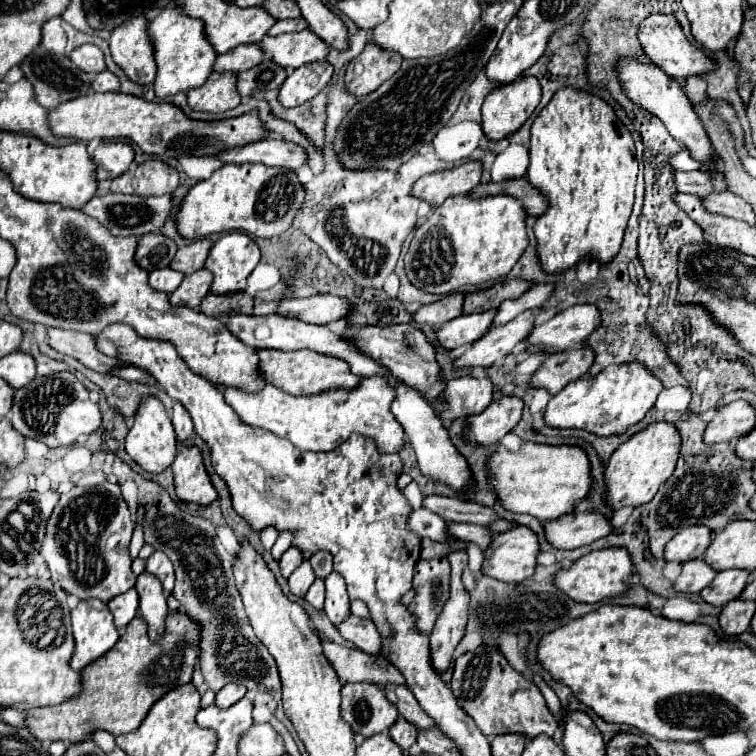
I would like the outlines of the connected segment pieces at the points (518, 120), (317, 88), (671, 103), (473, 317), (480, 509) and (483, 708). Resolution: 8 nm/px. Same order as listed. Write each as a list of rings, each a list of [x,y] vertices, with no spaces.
[[[518,77],[512,83],[496,85],[482,105],[482,129],[490,139],[514,133],[540,103],[540,83],[536,77]]]
[[[328,61],[302,65],[300,69],[294,69],[280,87],[280,101],[286,107],[302,105],[314,99],[330,83],[332,75],[334,67]]]
[[[624,59],[622,63],[618,63],[618,75],[620,75],[620,81],[624,85],[624,91],[626,95],[638,103],[640,107],[648,109],[652,115],[656,115],[664,125],[666,129],[670,131],[670,135],[686,145],[686,149],[692,153],[694,159],[698,161],[708,161],[714,153],[710,151],[710,139],[706,135],[706,129],[702,127],[698,115],[694,113],[694,107],[692,103],[688,101],[688,97],[684,95],[682,87],[670,79],[660,67],[656,65],[648,65],[648,63],[642,63],[642,61],[636,61],[636,59]]]
[[[488,309],[484,313],[468,313],[460,315],[446,325],[438,327],[438,341],[446,349],[456,349],[460,345],[478,341],[494,323],[498,309]]]
[[[426,495],[422,507],[440,515],[450,523],[476,523],[476,525],[492,525],[498,521],[498,513],[490,507],[464,501],[460,497],[444,497],[444,495]]]
[[[482,643],[478,649],[460,655],[454,665],[450,689],[486,737],[502,733],[526,733],[528,737],[546,733],[552,737],[558,729],[558,721],[550,713],[538,685],[518,673],[498,647]]]

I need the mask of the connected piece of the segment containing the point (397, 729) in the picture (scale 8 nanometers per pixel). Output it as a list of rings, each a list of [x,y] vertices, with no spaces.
[[[400,717],[392,727],[390,727],[390,737],[400,745],[400,749],[408,749],[410,745],[416,743],[416,737],[418,737],[418,729],[416,725],[412,725],[410,721],[404,721],[404,717]]]

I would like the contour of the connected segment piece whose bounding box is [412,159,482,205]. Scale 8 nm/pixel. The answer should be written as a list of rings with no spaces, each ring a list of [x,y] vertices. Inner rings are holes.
[[[468,159],[458,167],[420,177],[412,187],[412,195],[430,201],[432,205],[442,205],[444,199],[452,195],[470,193],[480,183],[480,177],[482,177],[482,163]]]

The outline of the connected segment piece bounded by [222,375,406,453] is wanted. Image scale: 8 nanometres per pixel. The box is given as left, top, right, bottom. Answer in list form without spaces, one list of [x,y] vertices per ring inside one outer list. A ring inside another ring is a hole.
[[[384,375],[364,379],[354,391],[326,391],[316,397],[294,397],[274,385],[266,385],[260,393],[242,393],[236,389],[222,389],[222,393],[244,423],[272,431],[300,451],[332,451],[352,433],[374,439],[380,453],[400,453],[406,445],[404,427],[390,411],[396,387]]]

